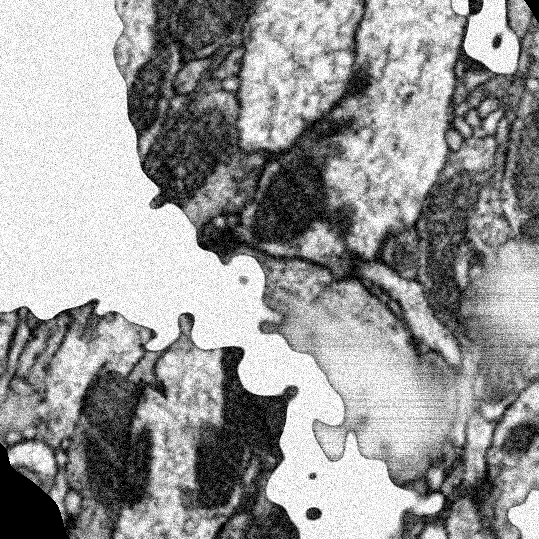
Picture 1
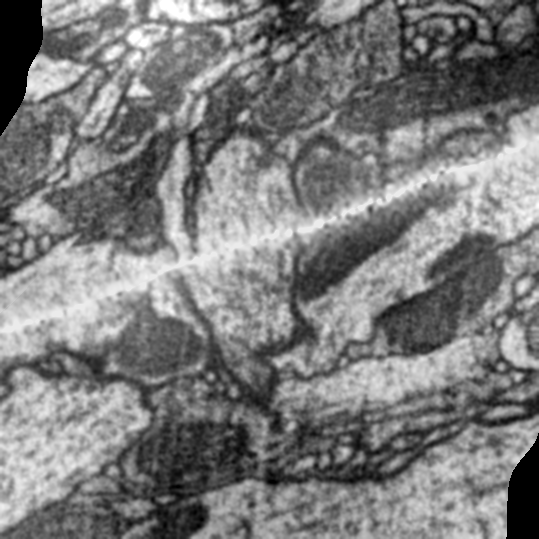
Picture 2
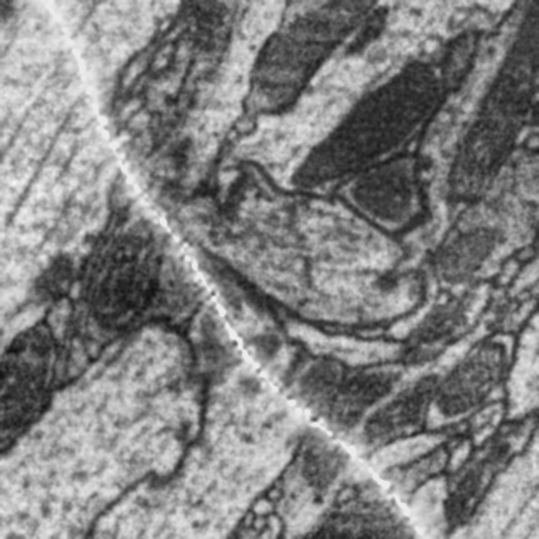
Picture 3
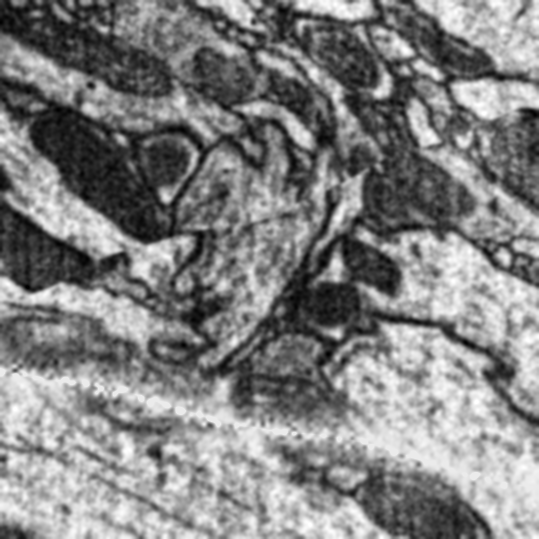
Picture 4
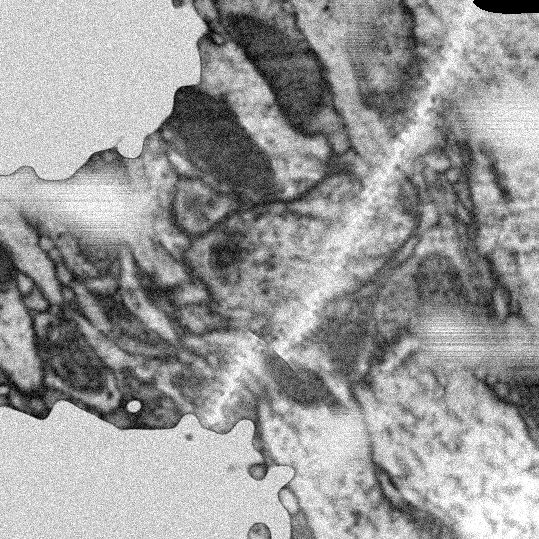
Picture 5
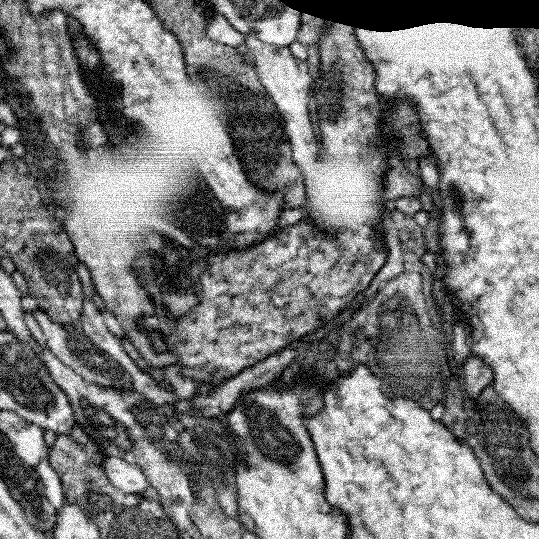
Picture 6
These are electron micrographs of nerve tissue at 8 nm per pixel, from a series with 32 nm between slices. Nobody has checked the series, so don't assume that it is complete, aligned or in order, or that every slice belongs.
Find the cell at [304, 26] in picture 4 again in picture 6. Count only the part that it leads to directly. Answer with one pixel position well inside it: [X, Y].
[24, 387]

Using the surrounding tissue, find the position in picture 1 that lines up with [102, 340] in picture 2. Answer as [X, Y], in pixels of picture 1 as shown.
[332, 165]

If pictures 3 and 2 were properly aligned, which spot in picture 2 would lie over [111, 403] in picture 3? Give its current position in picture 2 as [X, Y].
[66, 444]

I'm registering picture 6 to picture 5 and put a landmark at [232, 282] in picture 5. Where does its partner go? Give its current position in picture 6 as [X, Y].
[183, 330]

